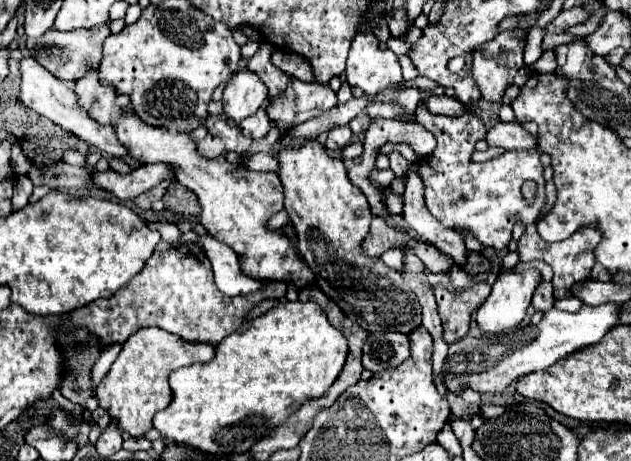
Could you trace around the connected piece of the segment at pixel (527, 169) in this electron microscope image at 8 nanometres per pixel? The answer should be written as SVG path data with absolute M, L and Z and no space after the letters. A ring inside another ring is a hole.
M418 106L416 122L430 130L438 140L438 148L434 150L434 154L420 162L422 168L418 168L418 172L426 186L426 206L430 214L436 216L444 226L470 230L484 246L500 250L512 240L512 226L516 220L522 220L526 224L536 222L546 206L546 182L542 176L544 168L538 148L504 152L488 162L470 162L474 144L486 134L486 126L476 114L464 112L462 116L446 118L432 116L424 106ZM524 180L534 180L538 184L534 206L528 206L520 194L520 186Z

